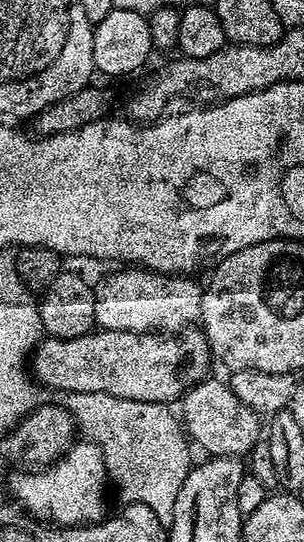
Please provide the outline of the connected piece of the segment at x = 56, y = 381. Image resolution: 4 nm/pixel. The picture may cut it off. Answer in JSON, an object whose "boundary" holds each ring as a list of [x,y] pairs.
{"boundary":[[[94,329],[74,339],[42,338],[31,356],[31,375],[42,388],[58,393],[111,393],[127,401],[173,405],[210,374],[209,363],[209,343],[201,329],[169,334]]]}

